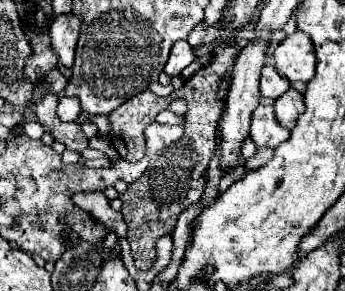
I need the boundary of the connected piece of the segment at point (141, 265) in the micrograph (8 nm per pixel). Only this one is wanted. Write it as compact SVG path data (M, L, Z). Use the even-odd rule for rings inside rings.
M232 46L216 48L214 58L208 66L200 68L198 74L194 74L190 80L182 84L182 88L174 90L170 96L184 98L190 104L190 110L186 114L186 130L184 138L175 142L160 153L160 168L147 170L144 176L140 176L134 184L128 186L124 194L118 198L122 200L122 216L128 224L128 244L132 248L134 264L138 270L150 270L156 262L156 240L164 234L170 234L174 230L174 224L182 210L186 210L190 204L202 198L204 182L206 182L206 166L210 158L214 156L214 138L216 138L216 120L220 120L224 98L230 86L230 72L234 66L238 50ZM164 158L171 159L170 162Z

